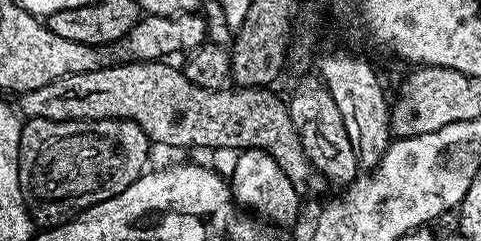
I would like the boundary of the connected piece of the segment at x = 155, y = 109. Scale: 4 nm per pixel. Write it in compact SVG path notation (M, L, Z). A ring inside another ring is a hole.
M120 61L115 65L105 65L87 71L86 73L78 73L77 75L67 75L61 79L50 81L50 85L42 85L42 89L34 89L33 91L25 91L19 96L19 110L23 112L28 119L49 119L50 121L70 121L71 119L129 119L140 126L145 133L148 134L149 140L153 144L161 143L164 147L236 147L235 149L247 149L253 147L259 151L270 153L270 157L274 157L274 161L278 161L278 169L282 169L282 173L286 173L286 177L290 177L290 185L294 185L294 189L301 193L307 191L320 191L326 187L325 180L322 178L316 166L306 157L306 153L302 149L302 141L298 129L292 123L292 118L288 112L288 103L280 100L275 95L275 90L265 89L262 87L242 87L237 86L236 91L228 91L229 89L221 89L218 91L207 91L205 87L200 87L197 83L192 83L185 77L183 70L179 66L171 67L168 61Z

